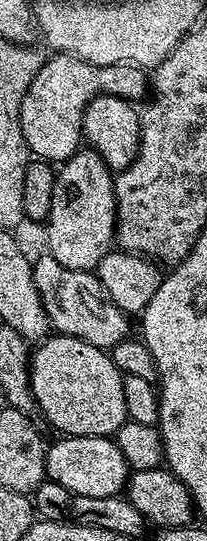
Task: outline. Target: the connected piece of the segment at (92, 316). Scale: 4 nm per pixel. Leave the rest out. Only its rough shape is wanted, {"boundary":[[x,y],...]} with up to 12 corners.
{"boundary":[[42,253],[35,289],[56,334],[112,349],[130,316],[93,271]]}

